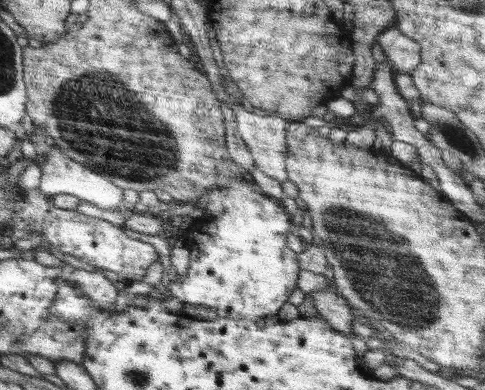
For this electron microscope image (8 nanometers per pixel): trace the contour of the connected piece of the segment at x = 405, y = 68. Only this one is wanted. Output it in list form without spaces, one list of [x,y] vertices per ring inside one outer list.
[[[389,27],[376,39],[387,60],[390,60],[396,73],[411,74],[421,64],[420,46],[411,38],[405,37],[393,27]]]

